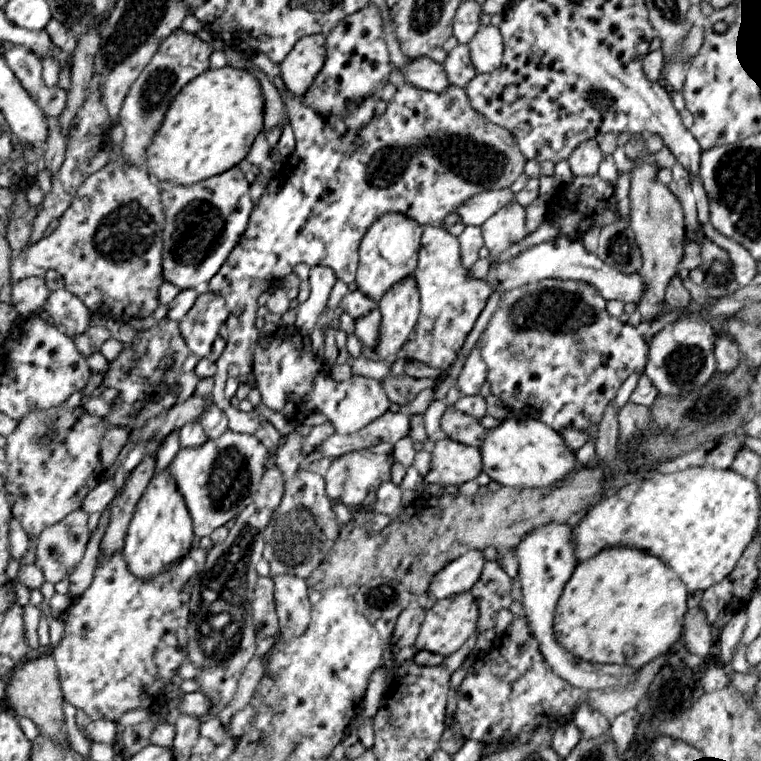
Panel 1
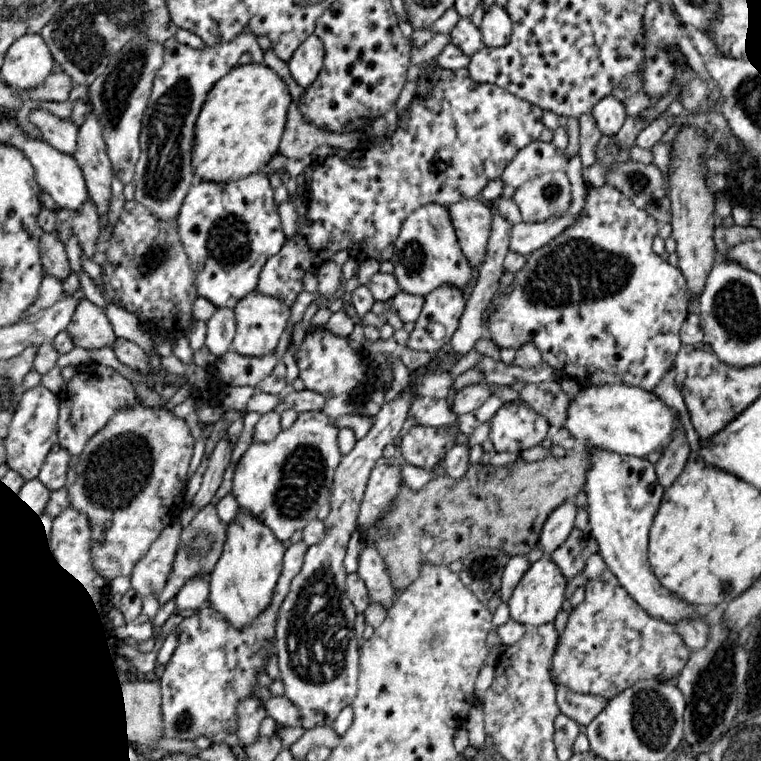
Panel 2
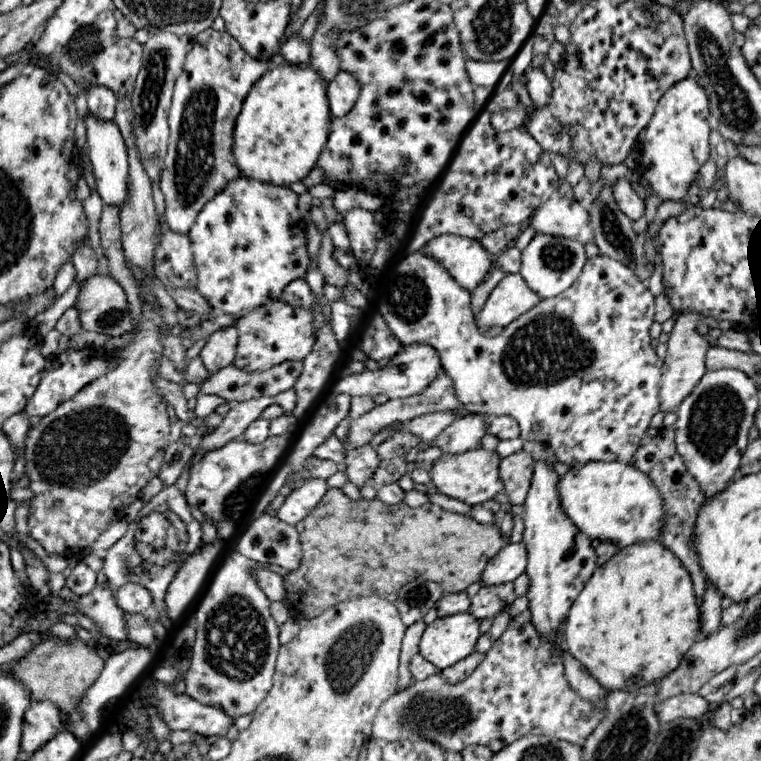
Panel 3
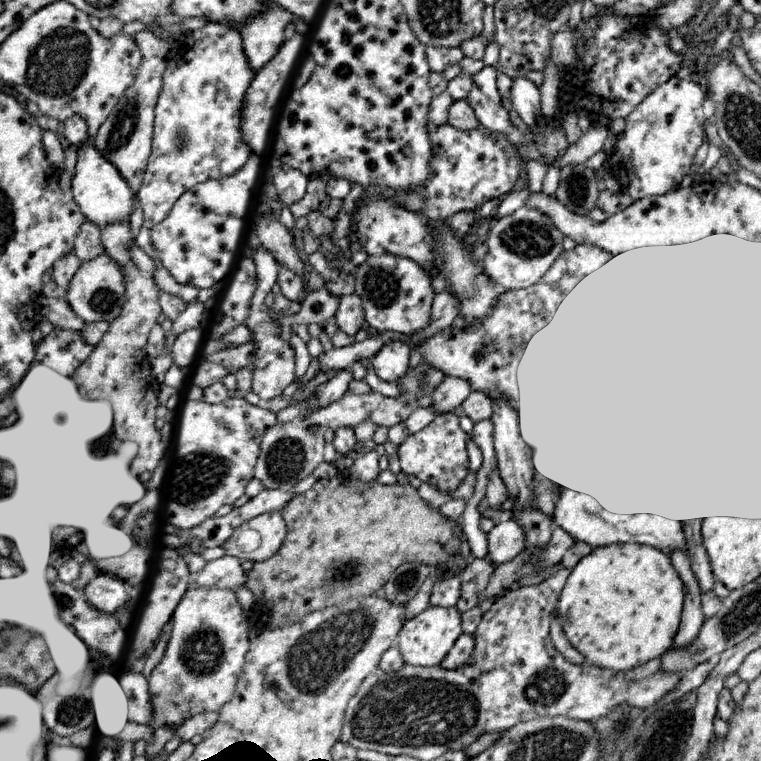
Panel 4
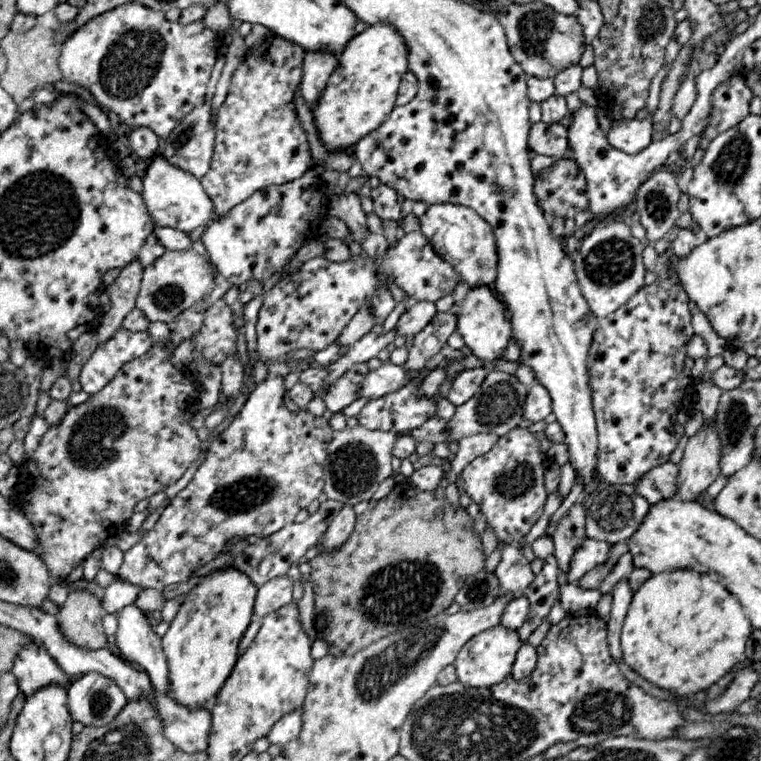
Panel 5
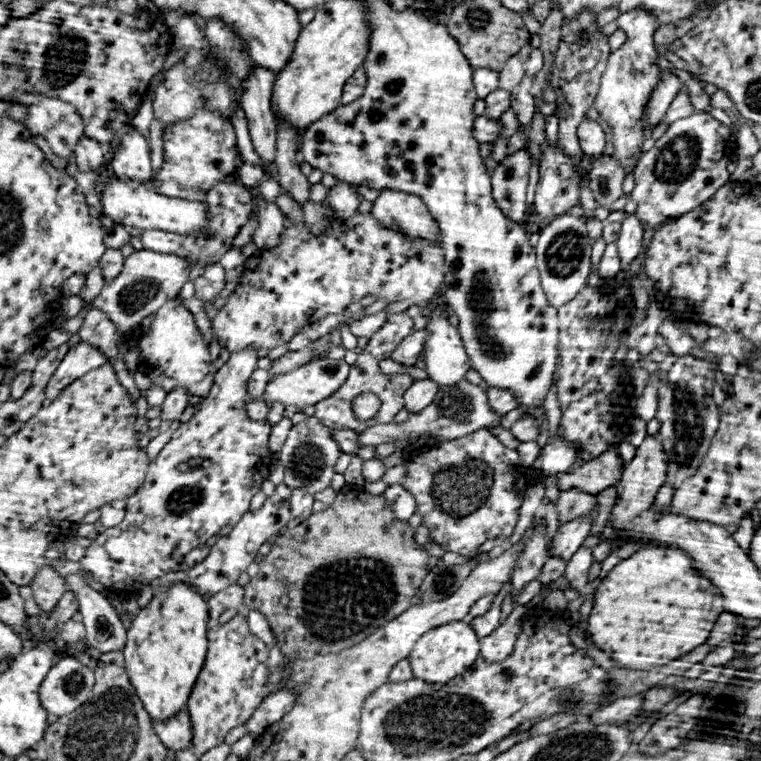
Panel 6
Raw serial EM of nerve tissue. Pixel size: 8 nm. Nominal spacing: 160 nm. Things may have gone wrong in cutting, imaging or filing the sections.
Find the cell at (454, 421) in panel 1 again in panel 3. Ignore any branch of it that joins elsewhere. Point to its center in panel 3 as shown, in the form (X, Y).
(516, 470)

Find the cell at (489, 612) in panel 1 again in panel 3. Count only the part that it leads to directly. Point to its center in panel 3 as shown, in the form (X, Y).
(492, 600)

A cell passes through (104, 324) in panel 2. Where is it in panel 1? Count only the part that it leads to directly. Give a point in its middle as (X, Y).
(29, 295)

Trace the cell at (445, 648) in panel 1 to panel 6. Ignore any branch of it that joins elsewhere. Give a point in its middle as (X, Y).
(444, 653)

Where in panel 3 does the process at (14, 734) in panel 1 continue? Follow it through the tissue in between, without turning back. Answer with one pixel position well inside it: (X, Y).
(42, 721)

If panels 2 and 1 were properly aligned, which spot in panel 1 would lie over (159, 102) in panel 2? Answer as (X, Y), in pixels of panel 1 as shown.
(147, 79)

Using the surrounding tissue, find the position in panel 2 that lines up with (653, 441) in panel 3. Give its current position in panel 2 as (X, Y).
(686, 362)

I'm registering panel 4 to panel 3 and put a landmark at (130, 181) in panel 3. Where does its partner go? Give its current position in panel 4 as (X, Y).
(108, 179)

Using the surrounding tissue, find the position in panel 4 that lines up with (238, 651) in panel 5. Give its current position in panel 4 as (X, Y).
(165, 640)

